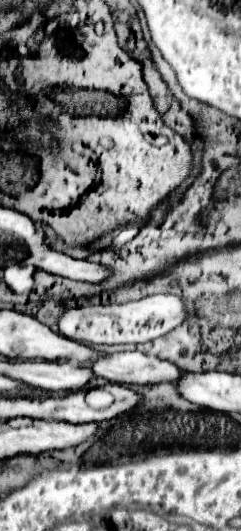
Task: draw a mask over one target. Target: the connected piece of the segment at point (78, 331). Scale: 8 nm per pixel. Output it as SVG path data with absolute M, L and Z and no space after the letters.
M154 294L122 304L110 302L66 308L58 316L58 332L76 342L90 344L144 344L158 336L164 336L168 330L174 330L186 316L188 316L186 306L178 296Z

